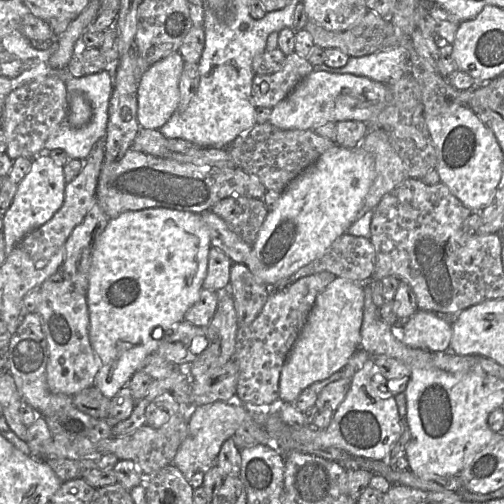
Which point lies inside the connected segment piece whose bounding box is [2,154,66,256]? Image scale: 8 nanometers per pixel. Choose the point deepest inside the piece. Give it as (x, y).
(41, 192)

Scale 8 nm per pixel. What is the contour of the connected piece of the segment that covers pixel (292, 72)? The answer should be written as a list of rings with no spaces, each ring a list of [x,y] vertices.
[[[296,52],[286,56],[282,69],[270,75],[255,75],[252,81],[252,102],[256,107],[273,108],[313,71],[308,59]]]

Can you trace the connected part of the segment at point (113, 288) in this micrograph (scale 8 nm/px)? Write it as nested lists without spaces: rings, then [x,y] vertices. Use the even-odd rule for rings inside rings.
[[[147,208],[143,210],[133,210],[121,213],[110,219],[103,233],[100,235],[92,257],[92,264],[89,273],[89,288],[87,291],[87,305],[89,311],[89,338],[94,350],[99,369],[95,377],[94,385],[99,391],[110,400],[126,386],[138,370],[143,360],[150,354],[157,351],[162,338],[155,339],[151,332],[155,327],[164,329],[164,335],[171,334],[172,331],[184,320],[187,311],[199,300],[203,283],[207,276],[209,251],[211,248],[210,231],[203,221],[200,213],[191,211],[180,211],[168,208]]]

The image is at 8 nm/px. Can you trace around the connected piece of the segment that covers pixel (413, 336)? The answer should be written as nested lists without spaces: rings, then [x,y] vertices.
[[[417,311],[399,329],[399,340],[410,348],[428,351],[450,350],[452,325],[431,311]]]

